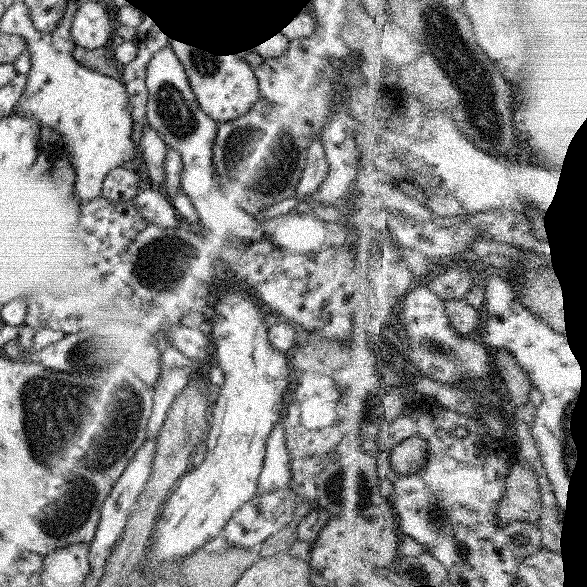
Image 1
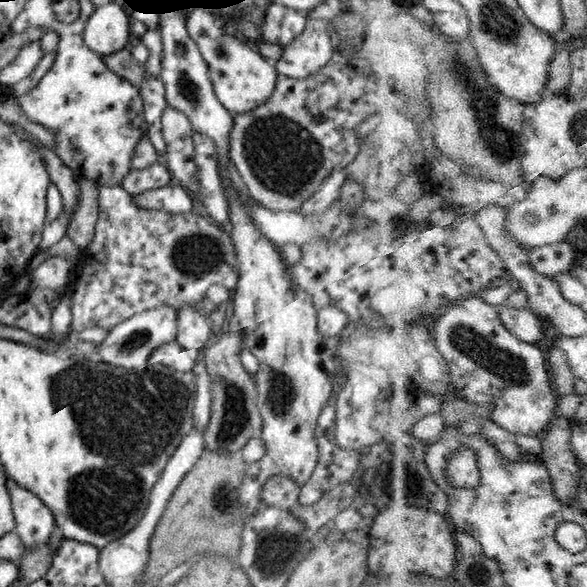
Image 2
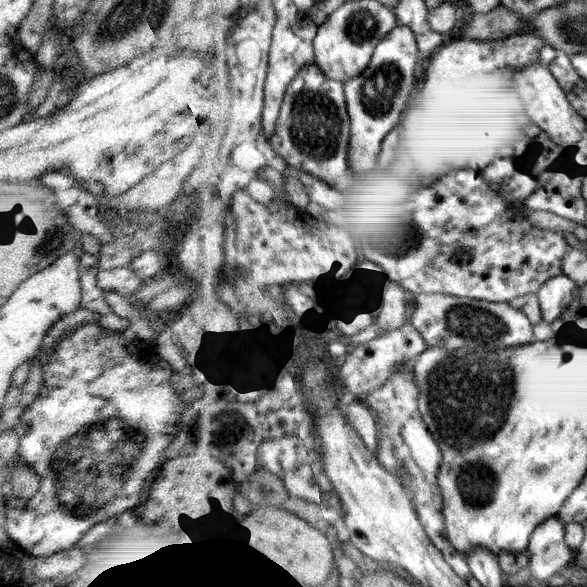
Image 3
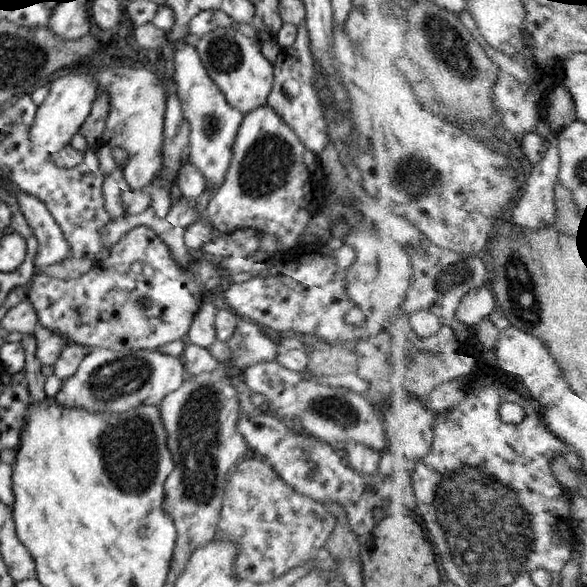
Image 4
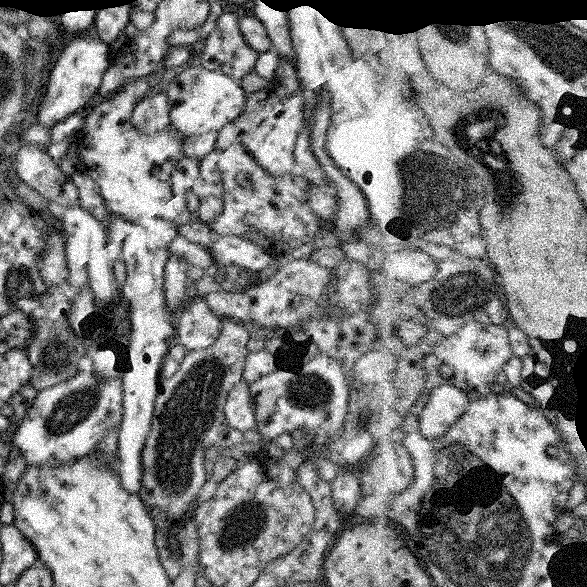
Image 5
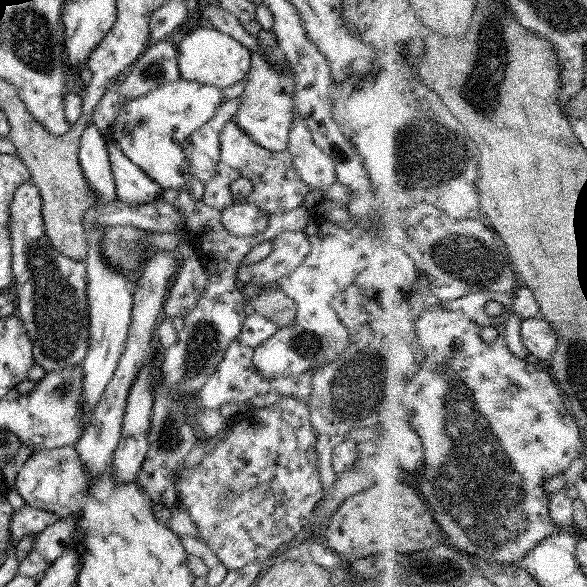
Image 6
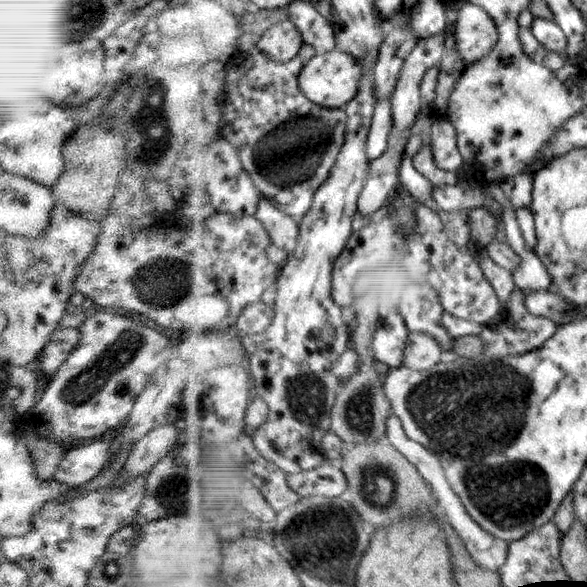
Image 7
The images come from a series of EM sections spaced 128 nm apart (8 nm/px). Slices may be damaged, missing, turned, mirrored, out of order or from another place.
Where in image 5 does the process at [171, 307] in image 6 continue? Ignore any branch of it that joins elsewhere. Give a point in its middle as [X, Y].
[197, 328]

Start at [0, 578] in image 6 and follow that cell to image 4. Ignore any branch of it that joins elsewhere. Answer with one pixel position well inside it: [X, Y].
[21, 565]

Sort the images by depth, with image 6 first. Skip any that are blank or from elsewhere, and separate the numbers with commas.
6, 5, 4, 3, 1, 2, 7

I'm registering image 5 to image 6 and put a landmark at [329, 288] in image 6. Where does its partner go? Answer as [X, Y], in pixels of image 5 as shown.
[324, 324]

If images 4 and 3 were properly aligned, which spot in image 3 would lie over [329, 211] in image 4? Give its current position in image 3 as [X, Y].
[262, 158]

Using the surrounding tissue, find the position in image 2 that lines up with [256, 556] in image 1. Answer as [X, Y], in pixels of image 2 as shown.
[308, 545]

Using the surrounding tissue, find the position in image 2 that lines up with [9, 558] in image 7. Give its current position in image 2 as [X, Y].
[584, 556]

